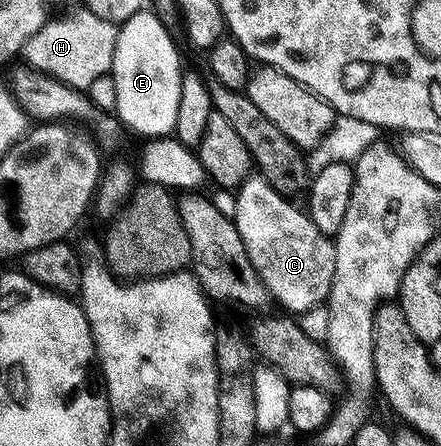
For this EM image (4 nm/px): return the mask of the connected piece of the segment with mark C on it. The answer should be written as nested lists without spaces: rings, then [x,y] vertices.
[[[251,176],[236,191],[237,208],[233,215],[240,238],[247,248],[252,266],[259,272],[274,299],[295,316],[302,316],[314,309],[324,307],[333,291],[333,281],[337,271],[337,247],[334,239],[319,232],[317,226],[306,212],[293,207],[290,199],[281,195],[272,184],[262,176]]]

